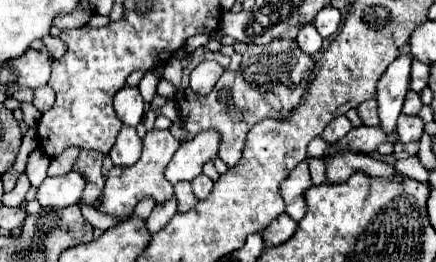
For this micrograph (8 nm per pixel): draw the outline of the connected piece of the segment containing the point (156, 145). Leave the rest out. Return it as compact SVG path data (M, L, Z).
M156 128L148 130L144 136L144 150L142 150L140 160L128 168L124 168L124 166L110 168L110 172L106 176L106 186L96 200L96 204L98 204L96 210L102 214L108 214L112 218L128 218L134 212L134 206L146 196L154 196L158 204L172 198L174 186L166 180L164 168L172 160L176 148L180 148L180 140L176 140L170 130L156 130Z

